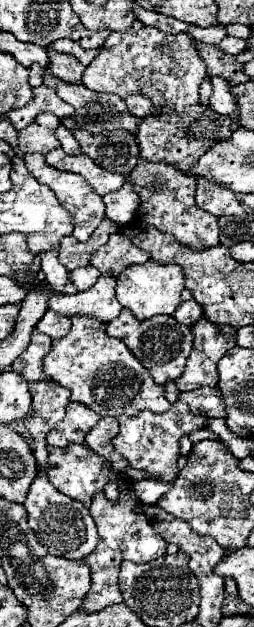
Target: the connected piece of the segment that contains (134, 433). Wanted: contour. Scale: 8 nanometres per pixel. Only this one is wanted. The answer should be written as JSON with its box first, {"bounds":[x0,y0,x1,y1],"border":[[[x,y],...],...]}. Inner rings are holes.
{"bounds":[112,401,208,483],"border":[[[176,401],[166,413],[140,411],[134,417],[118,417],[120,433],[112,439],[114,449],[128,461],[130,467],[150,473],[162,483],[174,483],[178,475],[178,457],[180,457],[180,439],[192,431],[206,429],[208,419],[192,415],[190,407],[182,401]]]}

